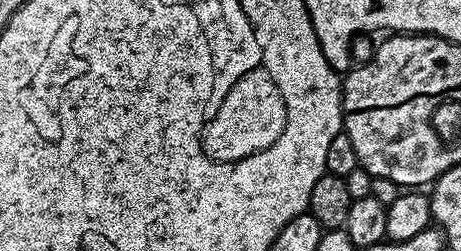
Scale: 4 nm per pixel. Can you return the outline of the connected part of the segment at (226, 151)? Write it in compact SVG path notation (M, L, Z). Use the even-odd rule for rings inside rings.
M256 66L255 69L254 67L247 69L244 76L229 89L228 95L217 109L216 116L207 121L202 134L202 150L214 162L238 162L258 151L263 151L264 148L271 147L279 139L286 124L287 108L283 96L280 95L279 86L268 76L266 70Z

